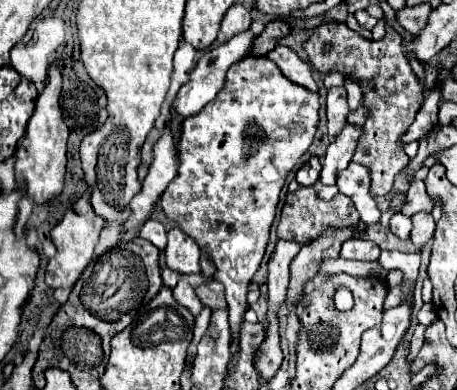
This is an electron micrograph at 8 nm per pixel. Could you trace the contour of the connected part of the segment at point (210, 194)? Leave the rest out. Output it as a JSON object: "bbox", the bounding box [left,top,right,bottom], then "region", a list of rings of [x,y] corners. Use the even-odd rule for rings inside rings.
{"bbox":[162,57,318,353],"region":[[[246,57],[234,63],[226,73],[224,89],[200,113],[182,123],[180,133],[180,169],[176,179],[162,193],[162,209],[186,235],[190,235],[216,267],[214,279],[226,289],[232,345],[230,353],[238,353],[236,337],[246,311],[246,293],[256,273],[266,245],[270,225],[274,221],[280,191],[288,171],[308,151],[318,127],[318,93],[288,81],[274,61],[268,57]]]}

